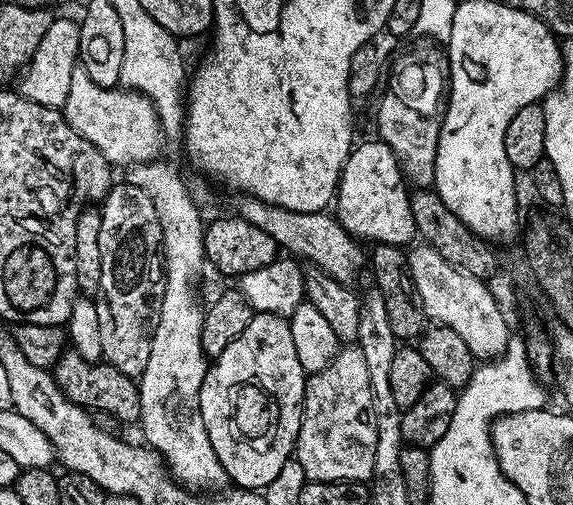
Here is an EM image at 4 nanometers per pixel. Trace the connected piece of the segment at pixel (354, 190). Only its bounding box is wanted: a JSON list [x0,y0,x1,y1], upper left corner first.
[334,138,417,246]

